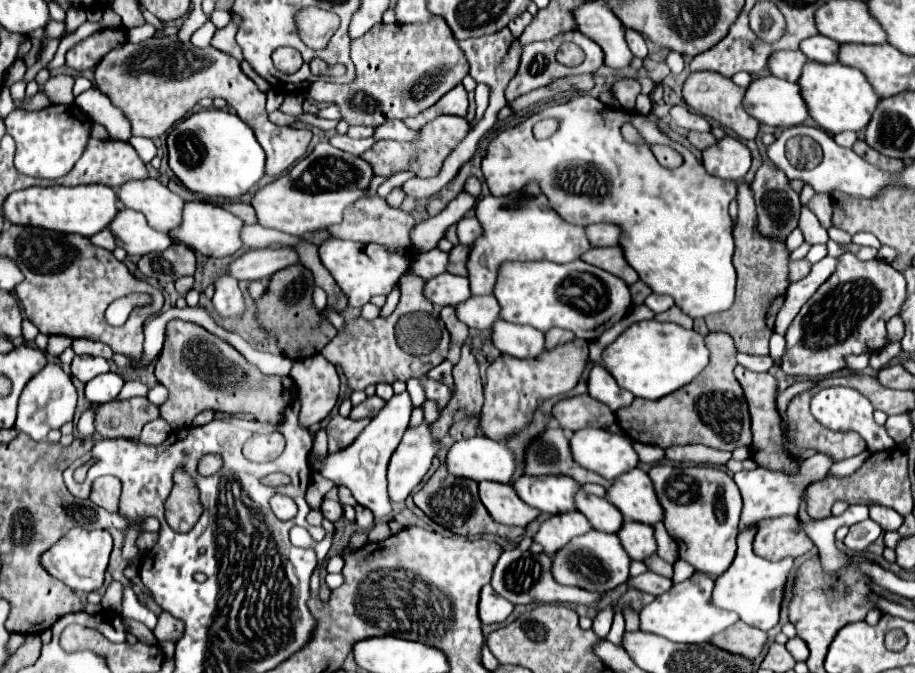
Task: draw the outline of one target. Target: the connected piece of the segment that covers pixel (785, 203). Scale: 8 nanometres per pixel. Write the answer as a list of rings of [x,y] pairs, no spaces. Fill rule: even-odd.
[[[762,164],[752,180],[752,190],[756,198],[756,212],[758,212],[758,232],[772,240],[786,240],[788,234],[796,228],[800,216],[800,196],[788,186],[788,178],[782,170],[774,166]]]

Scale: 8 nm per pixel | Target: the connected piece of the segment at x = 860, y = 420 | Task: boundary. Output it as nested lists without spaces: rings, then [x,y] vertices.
[[[822,388],[814,398],[812,398],[812,414],[818,422],[822,422],[824,426],[828,426],[830,430],[854,430],[858,432],[866,444],[870,452],[882,452],[882,450],[890,450],[894,448],[894,440],[888,436],[886,428],[874,422],[872,416],[874,408],[870,404],[868,398],[864,398],[858,390],[852,388]]]

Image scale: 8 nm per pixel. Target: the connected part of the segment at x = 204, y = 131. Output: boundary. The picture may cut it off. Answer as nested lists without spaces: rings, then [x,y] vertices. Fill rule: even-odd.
[[[208,108],[180,120],[168,134],[168,162],[178,180],[196,194],[208,198],[240,198],[262,176],[266,154],[254,132],[236,114]]]

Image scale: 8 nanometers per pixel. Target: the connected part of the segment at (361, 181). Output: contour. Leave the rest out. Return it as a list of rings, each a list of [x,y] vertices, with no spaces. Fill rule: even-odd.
[[[320,142],[312,154],[302,158],[286,174],[264,184],[252,196],[250,204],[256,210],[260,226],[302,236],[306,232],[326,230],[332,224],[340,224],[344,208],[356,198],[366,196],[372,176],[374,172],[370,164],[360,156],[332,148],[328,142]]]

